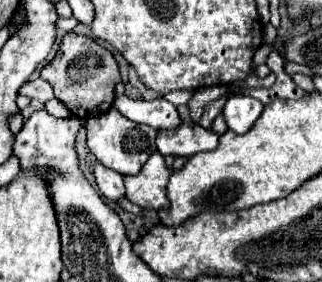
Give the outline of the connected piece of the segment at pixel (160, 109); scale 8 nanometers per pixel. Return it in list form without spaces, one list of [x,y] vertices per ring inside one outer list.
[[[122,96],[114,100],[114,106],[132,122],[148,124],[152,128],[176,128],[180,124],[176,108],[168,104],[164,98],[146,102],[146,100],[130,100],[128,96]]]

